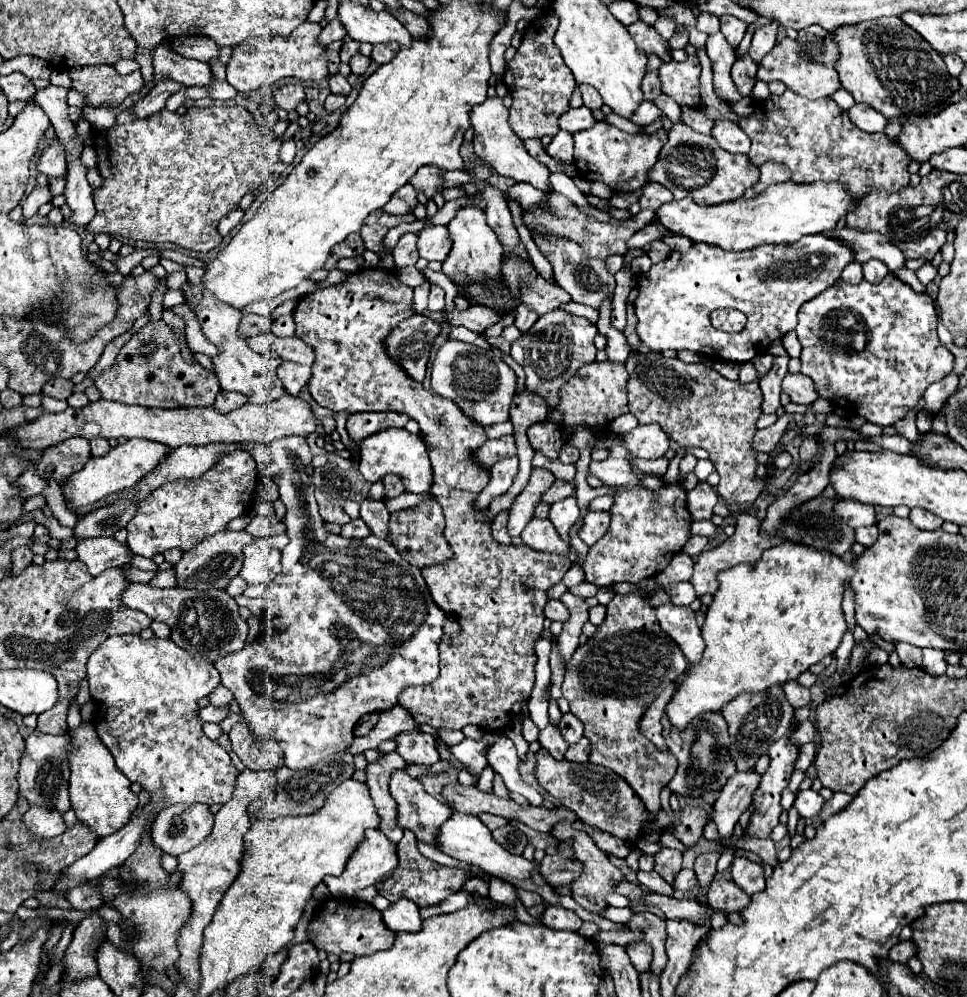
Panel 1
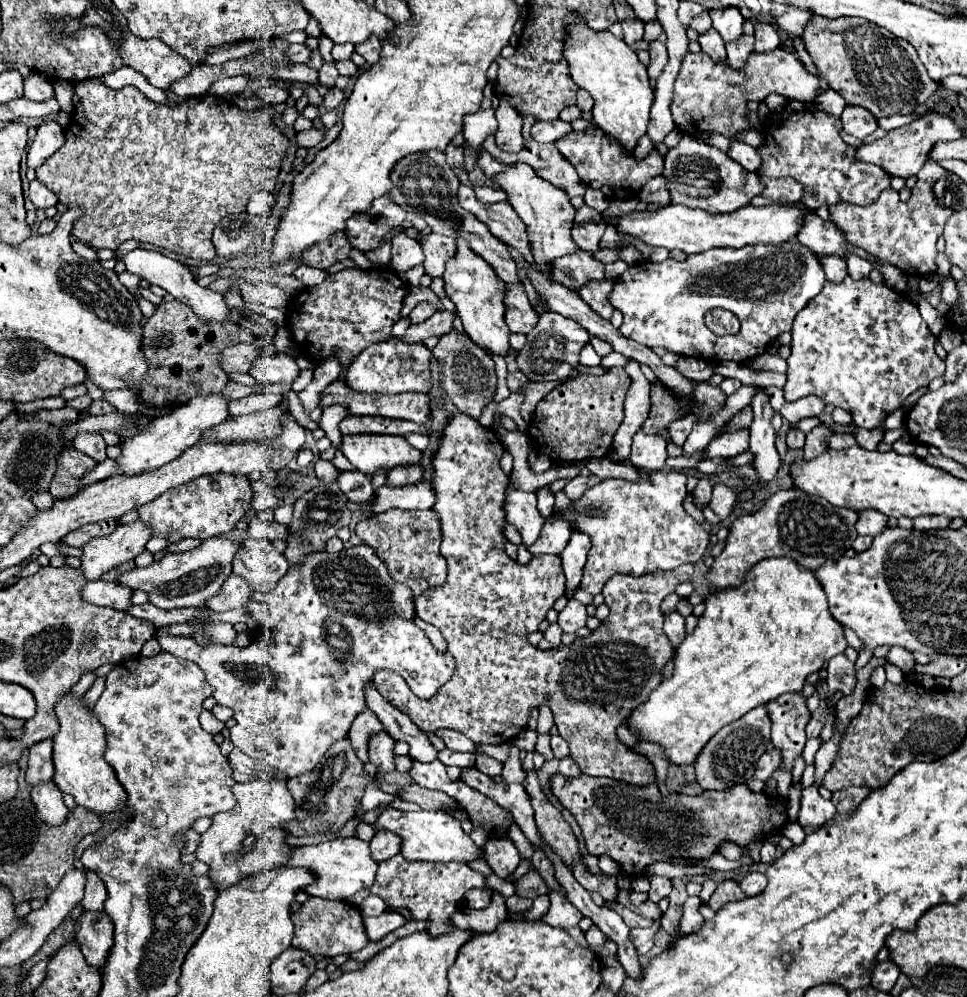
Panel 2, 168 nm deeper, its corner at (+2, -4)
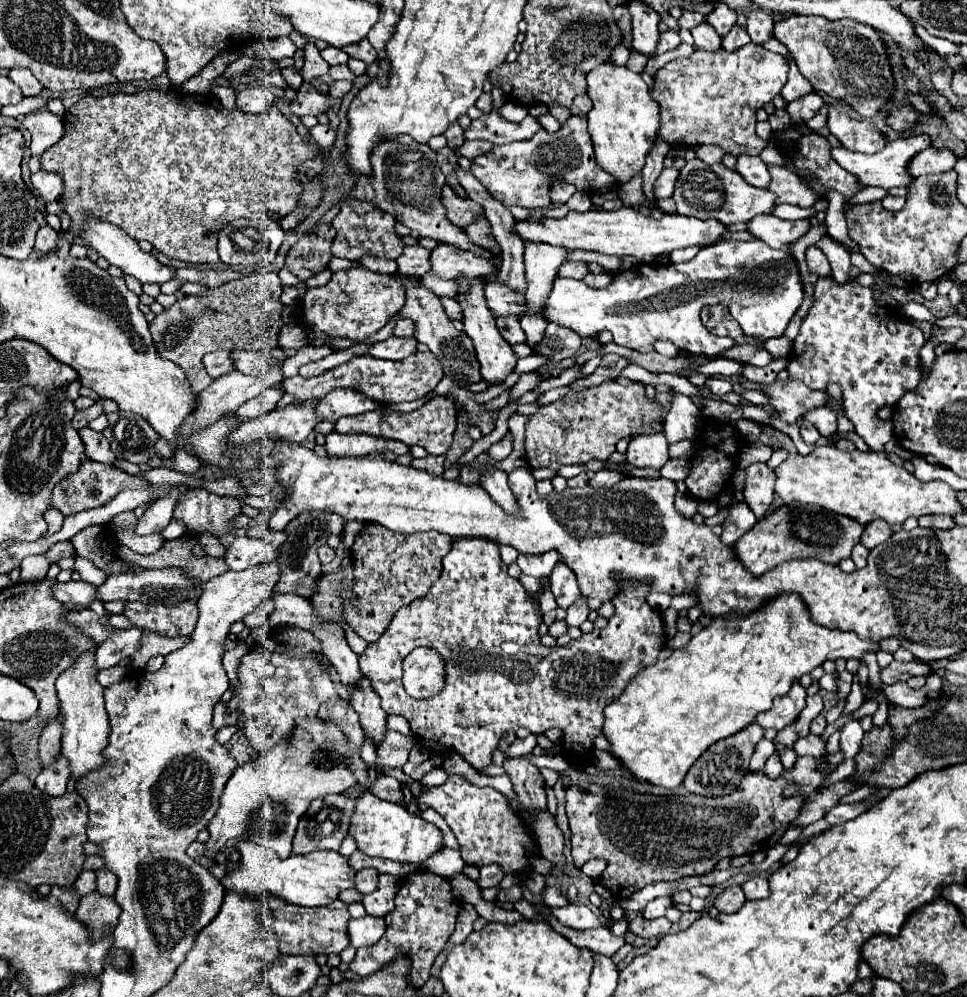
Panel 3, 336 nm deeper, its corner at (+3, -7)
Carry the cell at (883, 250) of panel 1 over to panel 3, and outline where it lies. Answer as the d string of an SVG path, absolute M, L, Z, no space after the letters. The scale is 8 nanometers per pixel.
M758 215L746 225L746 231L754 239L764 241L772 249L782 249L784 245L798 241L804 233L808 233L808 229L810 229L808 219L782 221L774 215Z

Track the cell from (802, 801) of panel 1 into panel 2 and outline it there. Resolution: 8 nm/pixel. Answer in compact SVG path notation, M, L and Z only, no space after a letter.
M809 786L803 788L801 792L801 810L799 810L799 818L797 822L803 828L819 828L825 822L829 822L833 816L837 814L835 806L831 800L823 800L817 792L817 786Z

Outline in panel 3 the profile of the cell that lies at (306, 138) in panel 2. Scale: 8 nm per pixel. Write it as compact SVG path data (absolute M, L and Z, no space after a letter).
M316 125L316 127L310 129L310 137L322 149L332 147L334 141L336 141L336 127L332 127L332 125Z

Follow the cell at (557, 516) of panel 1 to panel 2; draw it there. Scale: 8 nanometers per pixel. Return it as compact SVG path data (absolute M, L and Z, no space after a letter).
M547 518L545 520L545 526L541 530L541 536L539 540L529 548L529 552L533 556L539 556L539 554L561 554L569 542L569 536L571 536L571 528L569 524L565 524L565 520L553 520Z

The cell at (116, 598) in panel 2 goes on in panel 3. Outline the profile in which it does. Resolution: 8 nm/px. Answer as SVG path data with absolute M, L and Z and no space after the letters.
M54 581L52 585L52 595L60 603L78 603L82 607L88 607L96 599L96 587L84 581Z

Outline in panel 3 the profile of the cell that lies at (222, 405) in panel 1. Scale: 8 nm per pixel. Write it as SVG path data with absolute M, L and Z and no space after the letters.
M270 387L266 389L264 393L260 393L258 397L250 399L248 403L244 403L236 415L242 419L242 421L248 421L248 419L256 419L260 415L266 415L268 411L274 411L276 409L276 403L282 399L282 391L276 389L276 387Z

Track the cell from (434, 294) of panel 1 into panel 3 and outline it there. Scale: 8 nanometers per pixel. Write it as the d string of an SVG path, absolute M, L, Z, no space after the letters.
M398 319L394 327L394 337L412 337L414 335L414 325L408 319Z

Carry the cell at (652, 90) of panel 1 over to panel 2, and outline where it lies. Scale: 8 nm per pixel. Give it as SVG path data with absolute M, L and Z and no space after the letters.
M655 40L655 42L651 44L649 54L651 54L649 78L651 78L651 82L655 82L655 80L657 80L657 76L659 76L659 72L661 72L661 68L665 68L665 64L667 64L669 56L667 56L667 48L665 48L665 44L661 44L659 40Z

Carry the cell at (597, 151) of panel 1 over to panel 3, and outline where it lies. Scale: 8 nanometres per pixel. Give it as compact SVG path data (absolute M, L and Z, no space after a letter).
M570 115L570 119L562 123L556 133L538 131L538 135L532 135L532 139L528 141L524 139L508 145L494 145L492 151L472 161L470 171L504 207L550 207L552 199L548 189L554 185L554 181L572 183L586 193L594 193L600 187L614 185L614 177L602 171L594 161L592 139L586 131L586 115Z

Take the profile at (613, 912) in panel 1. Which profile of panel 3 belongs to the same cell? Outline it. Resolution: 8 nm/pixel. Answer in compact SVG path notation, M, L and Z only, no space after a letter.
M558 923L556 931L560 931L560 935L564 935L566 939L570 939L574 945L586 947L592 953L604 953L608 957L614 955L624 945L624 937L614 937L608 927L596 927L596 929L588 929L588 931L576 931L576 929L568 929L568 927L564 927L564 925Z

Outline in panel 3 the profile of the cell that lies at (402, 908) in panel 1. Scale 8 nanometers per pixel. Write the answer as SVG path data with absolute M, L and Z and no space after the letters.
M366 915L362 919L348 921L348 937L350 937L350 945L354 947L370 947L372 943L378 943L384 931L386 931L386 923L382 917Z

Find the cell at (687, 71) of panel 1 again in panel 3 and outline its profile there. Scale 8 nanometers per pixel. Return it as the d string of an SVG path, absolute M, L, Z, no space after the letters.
M748 43L740 47L740 51L700 51L696 49L686 59L676 59L666 63L654 75L652 99L660 105L660 137L670 145L680 147L694 147L694 145L718 145L726 153L740 157L740 155L760 155L768 141L760 139L754 131L756 111L770 103L786 83L786 59L778 53L764 49L762 45Z

